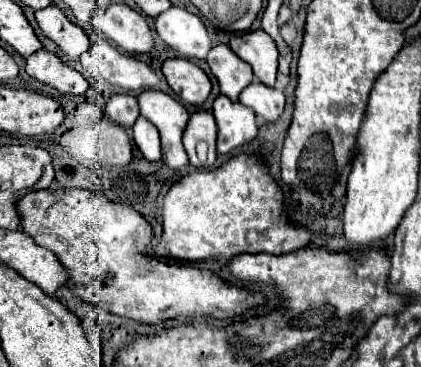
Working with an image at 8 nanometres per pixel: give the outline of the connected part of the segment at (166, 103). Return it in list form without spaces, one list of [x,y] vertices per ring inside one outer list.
[[[145,92],[139,96],[139,108],[141,116],[145,116],[159,130],[163,162],[173,170],[185,166],[187,152],[183,148],[182,135],[189,120],[185,106],[165,92]]]

